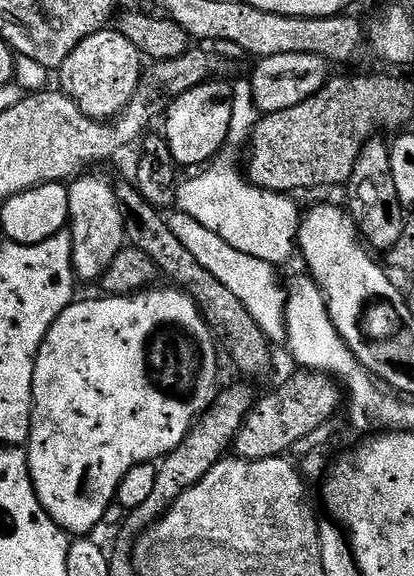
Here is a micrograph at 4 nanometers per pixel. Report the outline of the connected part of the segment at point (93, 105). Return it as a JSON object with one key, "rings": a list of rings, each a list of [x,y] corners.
{"rings":[[[104,30],[85,38],[69,58],[57,69],[58,87],[71,101],[93,120],[110,122],[125,110],[139,85],[145,67],[144,57],[117,30]]]}

